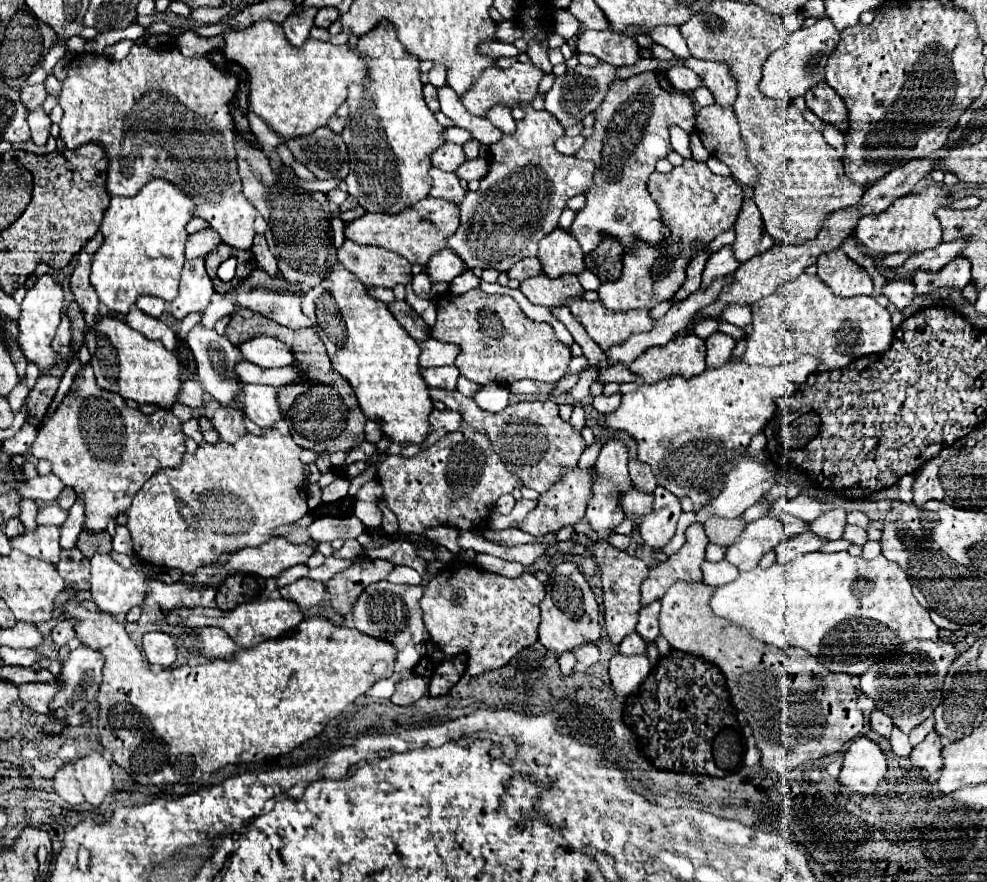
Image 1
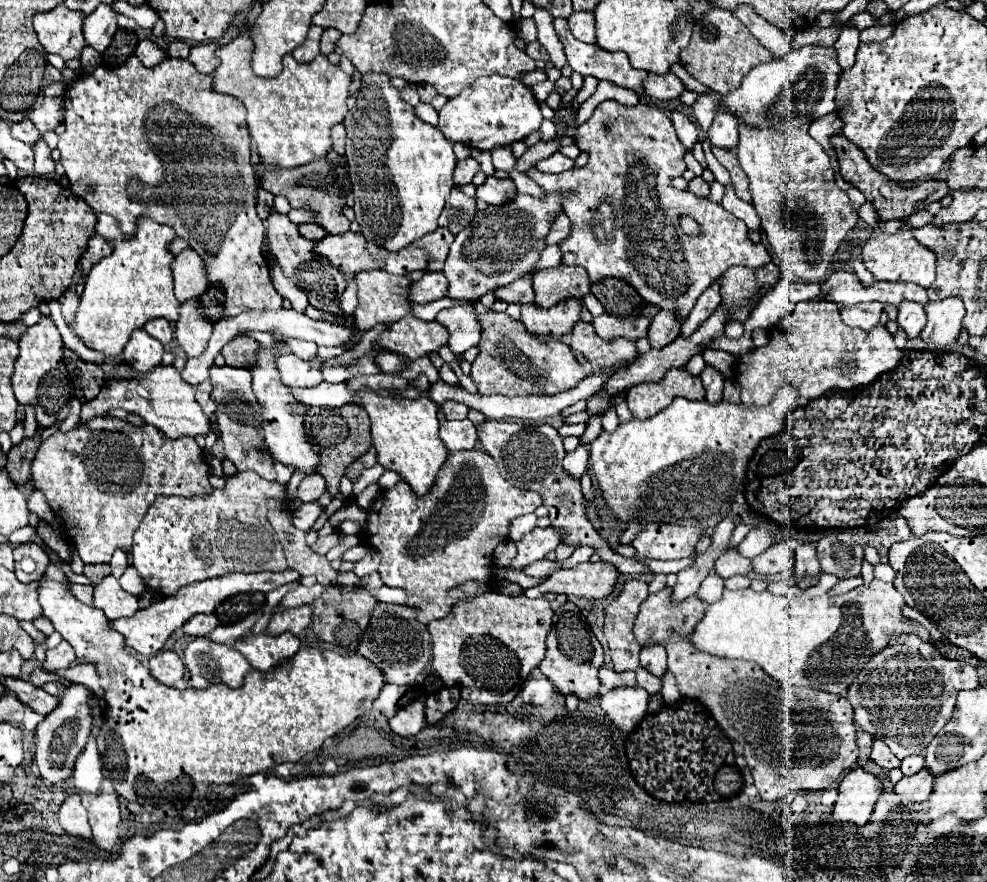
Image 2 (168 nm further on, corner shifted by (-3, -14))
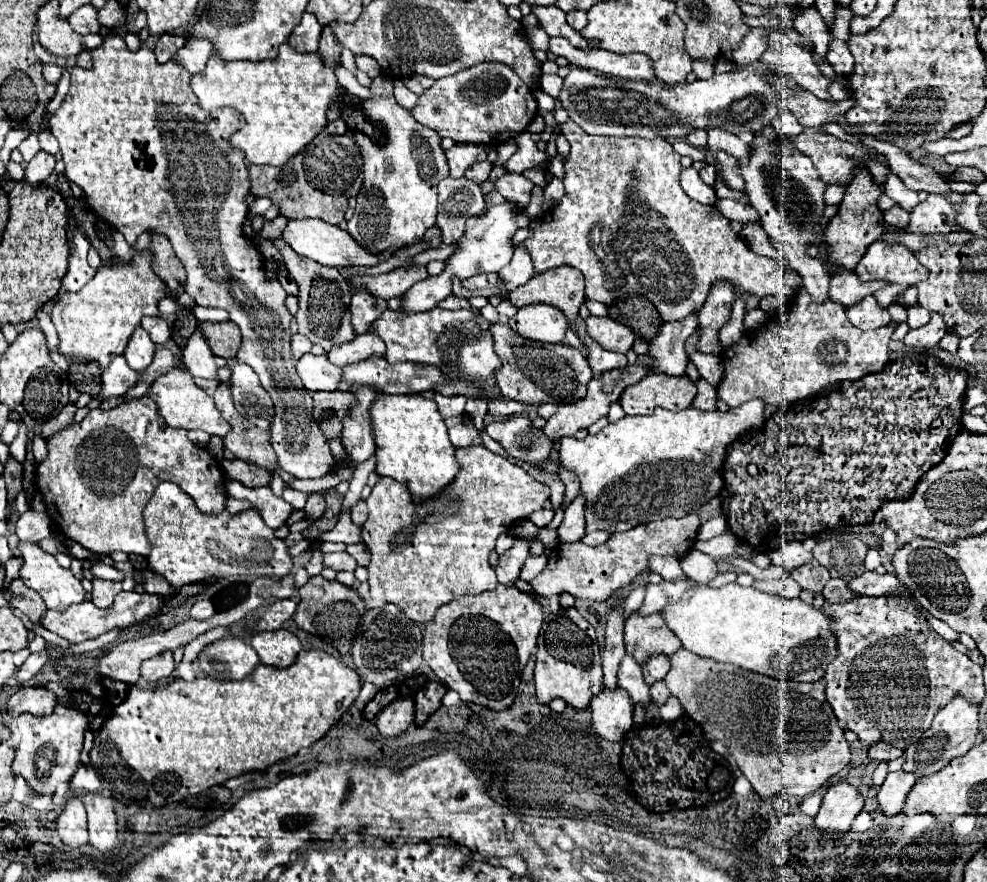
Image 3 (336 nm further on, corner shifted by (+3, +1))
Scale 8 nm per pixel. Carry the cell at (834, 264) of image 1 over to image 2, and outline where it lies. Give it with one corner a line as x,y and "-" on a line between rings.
865,302
865,304
851,306
851,308
843,308
841,310
841,318
849,326
857,326
861,330
871,330
871,328
881,324
881,320
879,320
881,312
883,312
883,304

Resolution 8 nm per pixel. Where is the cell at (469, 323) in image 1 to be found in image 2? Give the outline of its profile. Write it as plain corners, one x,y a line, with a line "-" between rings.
505,312
479,314
479,322
483,326
479,356
473,362
471,376
481,394
503,394
503,396
525,396
525,394
559,394
563,390
575,388
579,380
587,376
583,366
575,360
569,346
561,340
543,342
531,336
525,326

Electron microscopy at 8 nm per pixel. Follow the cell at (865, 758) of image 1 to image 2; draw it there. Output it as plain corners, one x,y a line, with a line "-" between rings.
863,768
851,770
839,784
839,796
833,806
835,822
853,822
857,826
865,826
881,790
883,784
877,776
865,772

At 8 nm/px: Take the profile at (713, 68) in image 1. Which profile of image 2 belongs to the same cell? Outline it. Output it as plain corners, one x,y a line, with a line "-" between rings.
719,114
715,116
711,128
709,128
709,142
711,146
717,148
727,148
733,150
737,140
739,140
739,132
737,132
737,120
731,114

